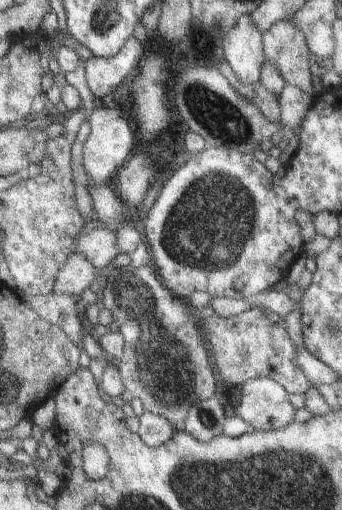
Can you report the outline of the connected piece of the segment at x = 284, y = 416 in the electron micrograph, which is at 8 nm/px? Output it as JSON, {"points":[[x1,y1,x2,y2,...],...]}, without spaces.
{"points":[[266,377,249,380,240,389,240,401,236,405,236,416,242,418,250,431,278,430,293,422,296,408,290,402,288,391]]}

